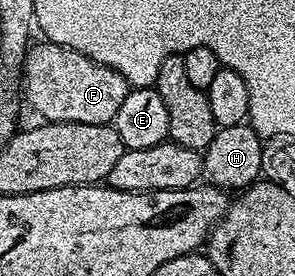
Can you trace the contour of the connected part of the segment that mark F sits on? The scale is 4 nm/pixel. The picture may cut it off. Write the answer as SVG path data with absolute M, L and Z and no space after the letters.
M41 42L27 47L20 80L25 102L30 102L31 109L39 115L37 118L47 123L113 124L120 105L124 105L124 97L132 89L130 82L119 71L92 61L76 49Z

